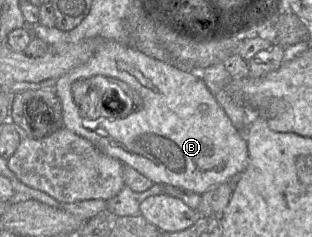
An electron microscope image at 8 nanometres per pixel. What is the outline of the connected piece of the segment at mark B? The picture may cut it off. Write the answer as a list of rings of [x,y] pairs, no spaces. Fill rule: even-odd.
[[[104,40],[89,61],[61,76],[54,91],[62,103],[64,128],[89,140],[104,154],[133,167],[155,184],[167,184],[202,194],[212,186],[240,175],[248,165],[248,147],[243,133],[233,125],[197,74],[180,70],[114,40]],[[97,75],[126,83],[140,96],[140,108],[124,118],[101,116],[91,119],[83,116],[72,95],[72,84]]]

